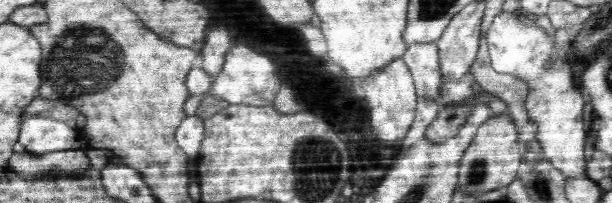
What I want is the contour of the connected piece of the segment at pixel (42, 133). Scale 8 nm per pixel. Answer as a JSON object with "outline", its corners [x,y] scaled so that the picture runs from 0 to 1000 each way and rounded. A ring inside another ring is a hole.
{"outline":[[[78,562],[41,567],[33,611],[29,700],[41,714],[47,754],[60,754],[60,768],[83,759],[129,724],[123,645],[123,631],[82,581]]]}

